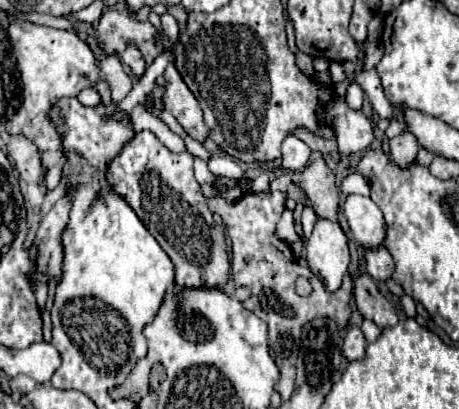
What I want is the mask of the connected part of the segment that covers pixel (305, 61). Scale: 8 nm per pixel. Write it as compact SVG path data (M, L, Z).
M297 52L295 56L297 56L297 66L301 68L301 72L311 78L315 74L315 70L313 70L313 58L311 56L305 56L303 52Z

